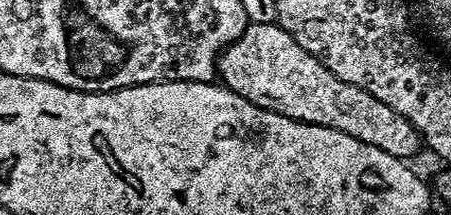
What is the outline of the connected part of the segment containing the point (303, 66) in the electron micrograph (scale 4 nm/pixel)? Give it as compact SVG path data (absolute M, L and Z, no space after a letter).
M277 23L249 24L244 33L221 52L218 76L219 79L224 79L221 81L234 94L246 98L254 106L277 112L291 120L317 124L323 128L333 128L342 134L350 134L370 146L378 146L378 150L386 150L386 154L391 156L409 158L408 156L414 155L416 151L421 151L422 141L418 130L414 130L414 126L410 126L410 122L406 122L402 114L390 110L386 102L378 102L374 94L358 86L350 86L350 82L342 82L342 78L330 74L330 70L326 70L321 60L302 50L302 46L298 46L298 42L294 42L294 38L290 38L290 34L282 30Z

